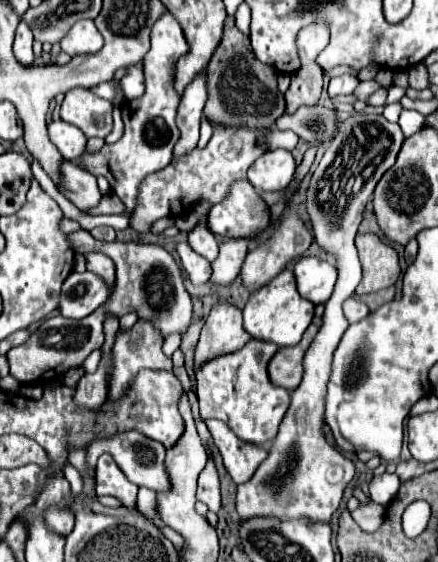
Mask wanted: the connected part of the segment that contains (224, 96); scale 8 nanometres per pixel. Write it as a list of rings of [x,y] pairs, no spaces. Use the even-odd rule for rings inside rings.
[[[234,16],[226,18],[222,42],[208,64],[206,76],[208,100],[204,116],[210,124],[222,124],[228,128],[272,128],[276,118],[284,114],[284,94],[276,86],[276,70],[258,62],[258,58],[254,58],[252,64],[250,38],[236,28]]]

